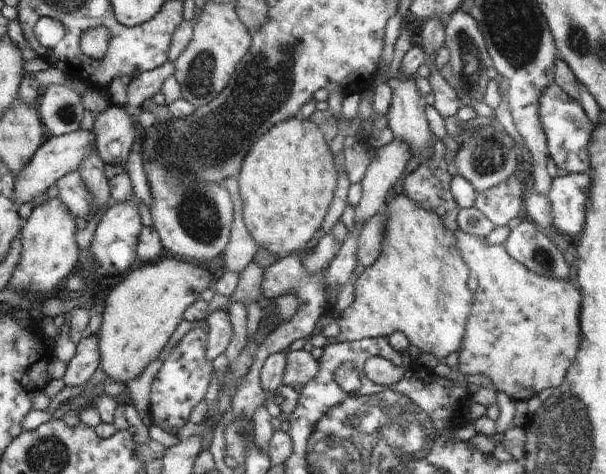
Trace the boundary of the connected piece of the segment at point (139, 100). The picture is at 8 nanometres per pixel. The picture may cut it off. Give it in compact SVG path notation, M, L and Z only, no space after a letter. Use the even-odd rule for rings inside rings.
M168 61L154 70L137 75L130 80L125 80L128 103L125 104L124 110L130 116L138 116L139 122L135 124L136 130L140 125L143 126L144 122L140 110L141 104L159 93L165 80L173 75L174 71L174 64Z

